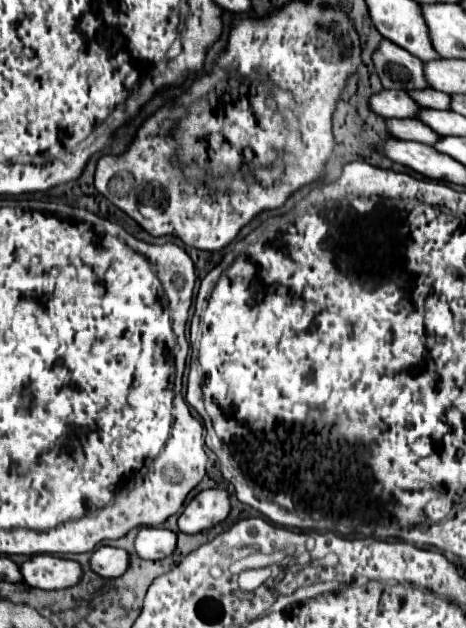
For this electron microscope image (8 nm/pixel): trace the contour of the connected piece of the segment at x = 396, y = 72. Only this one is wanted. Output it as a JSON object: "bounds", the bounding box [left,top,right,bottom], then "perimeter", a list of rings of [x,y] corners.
{"bounds":[372,39,430,91],"perimeter":[[[384,39],[372,59],[384,89],[418,91],[430,87],[424,79],[424,63],[392,41]]]}

